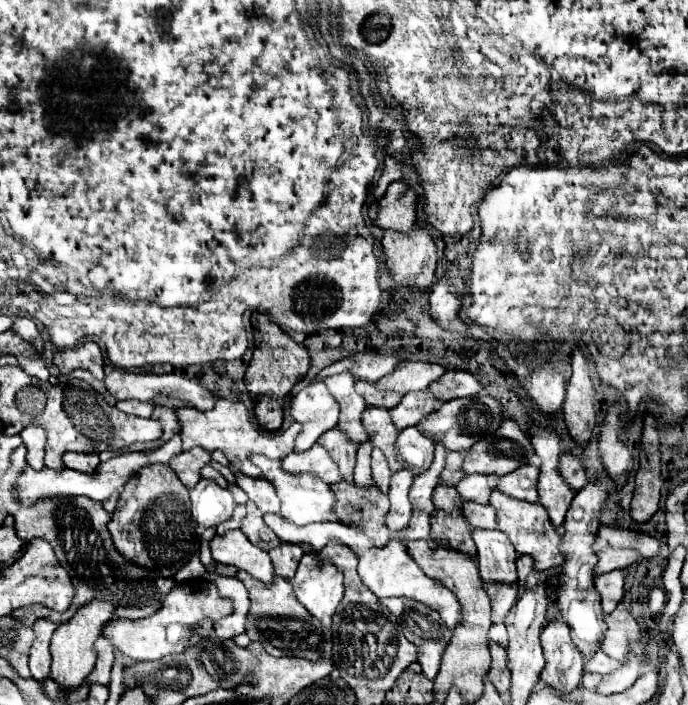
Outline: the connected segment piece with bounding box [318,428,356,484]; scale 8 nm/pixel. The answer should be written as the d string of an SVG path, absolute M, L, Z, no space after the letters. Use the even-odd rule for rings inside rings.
M332 428L330 432L322 434L318 440L320 446L328 450L332 460L338 464L338 470L342 474L342 480L352 484L354 474L354 462L356 462L356 446L346 438L346 434L340 428Z

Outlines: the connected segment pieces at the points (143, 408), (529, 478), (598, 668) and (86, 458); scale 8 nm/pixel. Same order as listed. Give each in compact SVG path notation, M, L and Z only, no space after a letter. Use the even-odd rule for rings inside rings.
M122 400L122 402L116 402L116 406L120 410L124 410L126 414L136 414L136 416L144 416L144 418L148 418L154 410L152 402L140 402L140 400Z
M520 466L514 472L500 476L496 480L496 486L500 492L514 496L518 500L530 500L538 502L538 492L536 492L536 480L538 480L538 468L534 466Z
M598 650L592 660L586 660L586 670L588 672L598 672L598 674L610 674L610 672L618 670L620 666L622 666L622 662L606 656L602 650Z
M68 452L64 456L64 466L70 468L70 470L78 470L78 472L86 472L86 474L94 474L96 468L100 464L100 458L96 452L90 452L90 454L74 454L74 452Z

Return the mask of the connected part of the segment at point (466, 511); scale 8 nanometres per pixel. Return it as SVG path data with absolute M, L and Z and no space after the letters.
M464 502L462 504L462 516L472 528L496 528L496 512L490 508L490 504L474 504L474 502Z

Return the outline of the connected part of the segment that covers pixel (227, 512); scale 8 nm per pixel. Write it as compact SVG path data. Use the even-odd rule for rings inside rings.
M200 480L192 490L192 516L200 528L218 526L220 522L232 516L236 506L232 494L226 488L220 488L214 480Z

